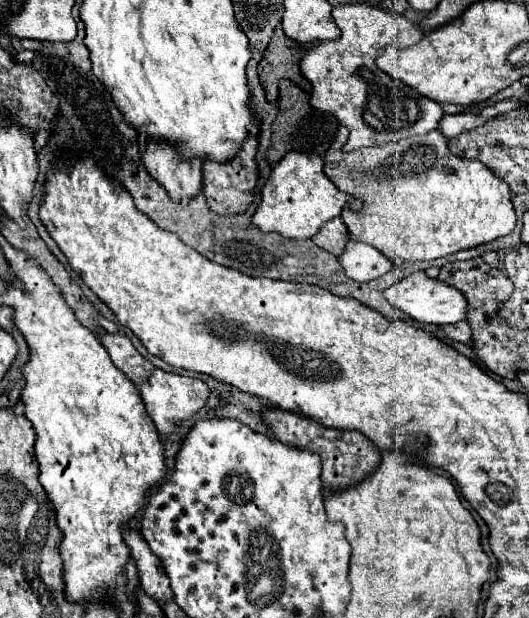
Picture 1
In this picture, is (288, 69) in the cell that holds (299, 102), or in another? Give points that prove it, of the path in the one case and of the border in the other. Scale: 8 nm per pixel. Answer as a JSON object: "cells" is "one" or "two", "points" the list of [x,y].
{"cells":"two","points":[[277,101],[279,83],[283,79],[293,81],[293,83],[301,86],[310,94]]}

